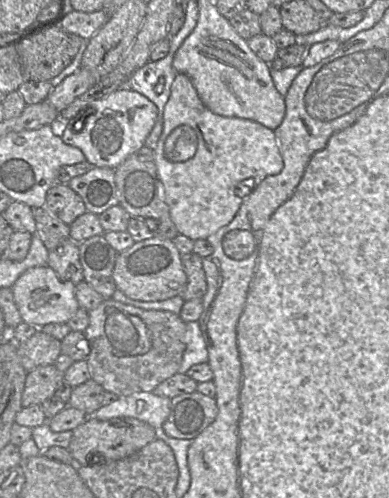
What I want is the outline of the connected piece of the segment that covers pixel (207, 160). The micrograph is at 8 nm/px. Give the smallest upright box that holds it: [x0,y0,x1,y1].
[154,73,284,240]

